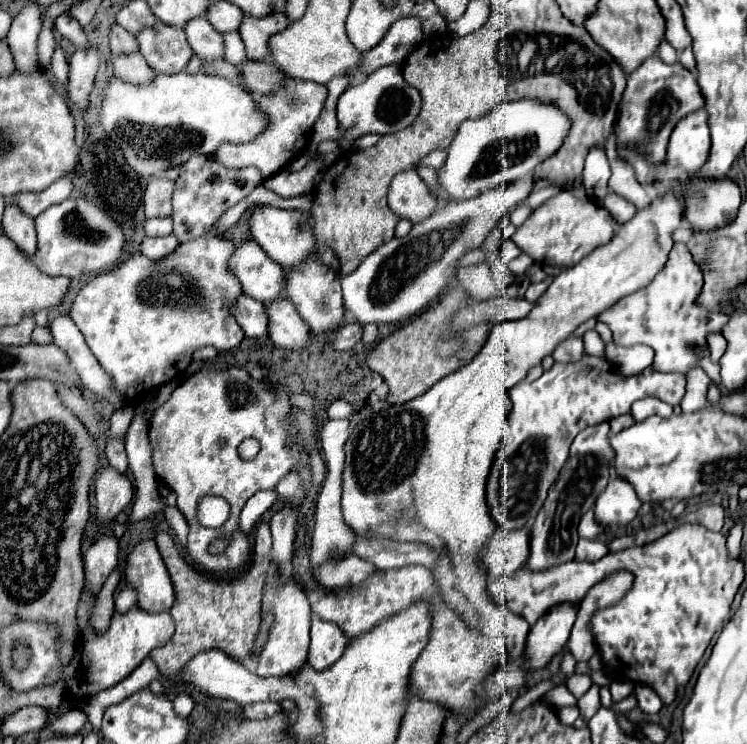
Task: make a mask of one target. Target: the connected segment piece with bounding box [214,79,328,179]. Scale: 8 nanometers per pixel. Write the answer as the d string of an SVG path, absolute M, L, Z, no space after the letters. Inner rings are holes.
M290 79L284 89L280 89L274 95L254 95L260 109L268 115L270 119L270 127L260 133L254 141L244 143L244 145L232 145L232 143L224 143L218 147L218 151L214 153L214 157L234 169L240 167L256 167L264 179L272 177L274 173L280 173L284 169L288 169L288 165L300 157L306 149L308 137L310 137L310 129L316 123L325 100L327 98L326 85L314 83L312 81L304 81L299 79Z

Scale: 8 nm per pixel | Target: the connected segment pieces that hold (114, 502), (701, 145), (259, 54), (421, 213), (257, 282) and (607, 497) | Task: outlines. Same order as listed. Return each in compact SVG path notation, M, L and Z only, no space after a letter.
M106 467L96 475L96 525L108 525L132 501L134 489L126 475Z
M704 109L686 115L672 131L666 161L674 167L682 167L688 173L696 173L708 159L710 129Z
M272 13L268 17L256 19L256 17L244 17L240 25L240 37L246 45L246 53L250 61L266 61L270 59L268 39L280 31L284 31L290 25L288 15L284 13Z
M410 169L398 173L392 179L388 191L388 205L398 217L404 217L412 223L420 223L436 211L438 199L426 187L420 175L414 169Z
M256 241L240 243L236 253L230 259L230 269L240 279L246 295L262 301L272 303L284 297L286 275L284 269L274 263Z
M612 477L606 491L596 499L594 517L604 527L618 529L628 525L636 517L640 505L642 503L636 497L630 483L626 483L624 479Z

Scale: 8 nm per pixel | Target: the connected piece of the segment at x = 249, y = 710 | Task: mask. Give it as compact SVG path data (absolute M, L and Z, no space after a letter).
M252 703L252 705L244 707L246 719L264 719L264 717L272 717L276 713L280 713L278 703Z

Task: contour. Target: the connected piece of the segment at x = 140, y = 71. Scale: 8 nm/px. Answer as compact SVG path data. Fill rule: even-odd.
M132 53L132 55L118 55L112 57L114 63L114 75L126 83L134 83L134 85L142 85L148 83L150 79L154 79L154 71L148 67L146 59L140 53Z

